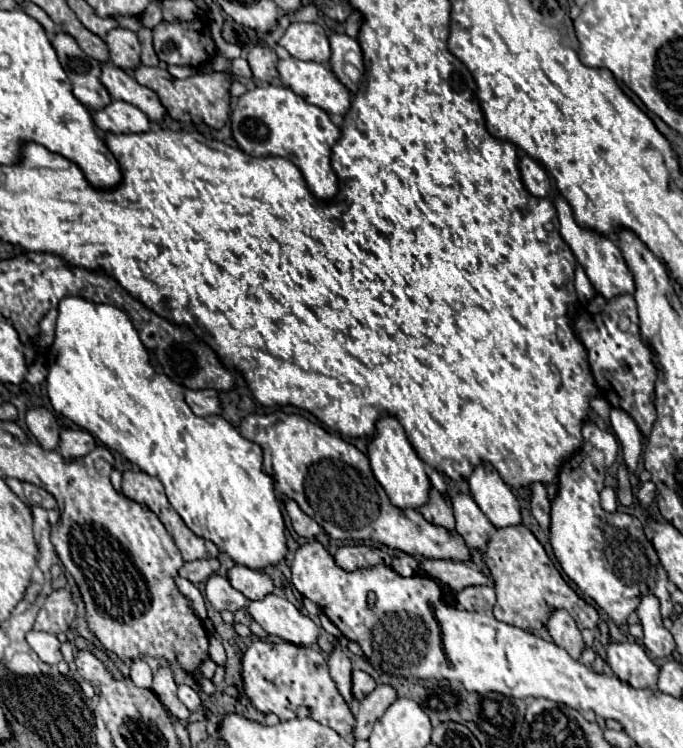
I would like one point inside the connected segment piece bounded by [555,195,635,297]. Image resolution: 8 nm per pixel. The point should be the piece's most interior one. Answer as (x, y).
(600, 257)

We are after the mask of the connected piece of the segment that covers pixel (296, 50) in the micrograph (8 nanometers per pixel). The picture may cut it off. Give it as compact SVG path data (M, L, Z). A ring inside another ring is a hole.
M291 23L279 39L279 45L301 61L329 63L331 59L327 33L317 23Z

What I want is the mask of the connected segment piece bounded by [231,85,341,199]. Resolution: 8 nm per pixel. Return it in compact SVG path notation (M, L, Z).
M259 85L239 97L237 107L231 113L231 129L239 147L253 157L283 157L299 167L309 191L317 199L331 199L339 191L339 179L331 169L331 145L341 137L341 129L331 117L309 105L303 97L289 87Z

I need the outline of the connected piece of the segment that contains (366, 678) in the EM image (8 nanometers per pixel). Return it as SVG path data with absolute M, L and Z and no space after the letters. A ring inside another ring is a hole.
M353 671L351 673L351 683L353 683L353 697L355 699L363 699L363 697L367 697L373 689L375 689L375 681L373 681L373 677L371 675L367 675L367 673L363 673L363 671Z

